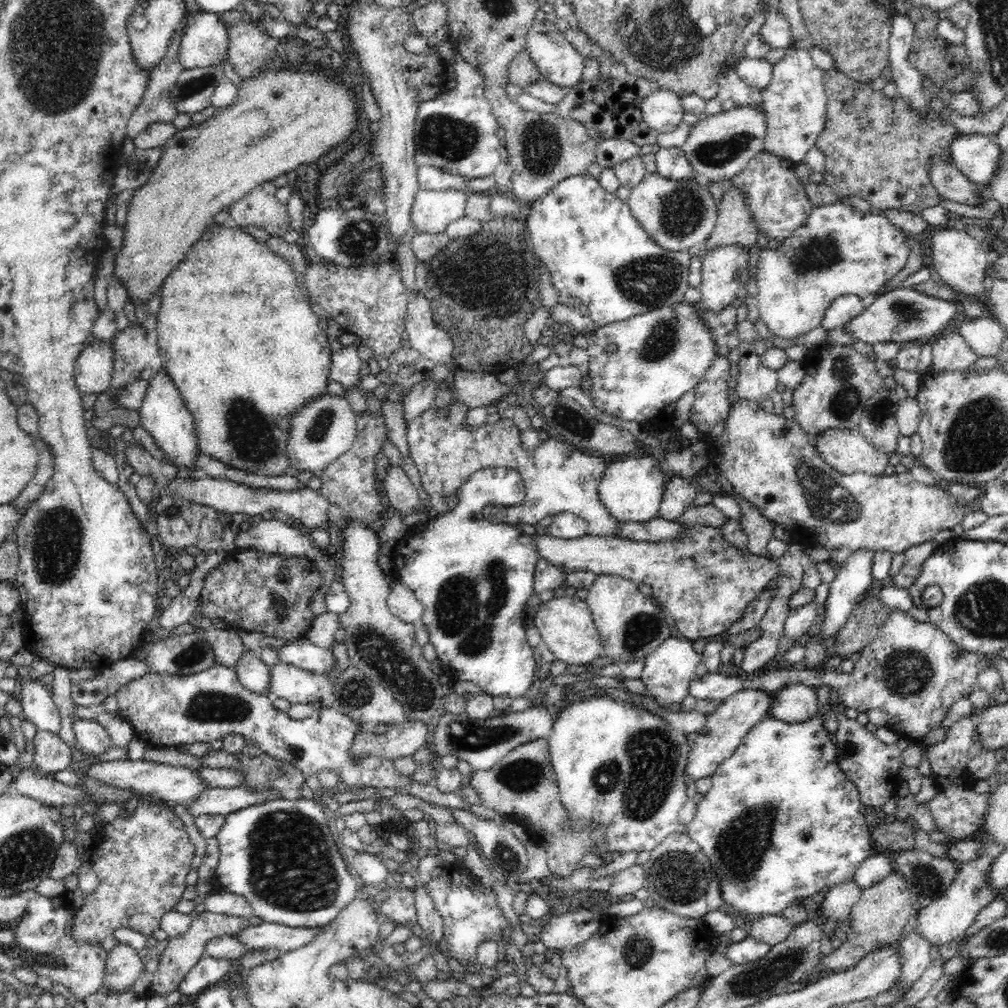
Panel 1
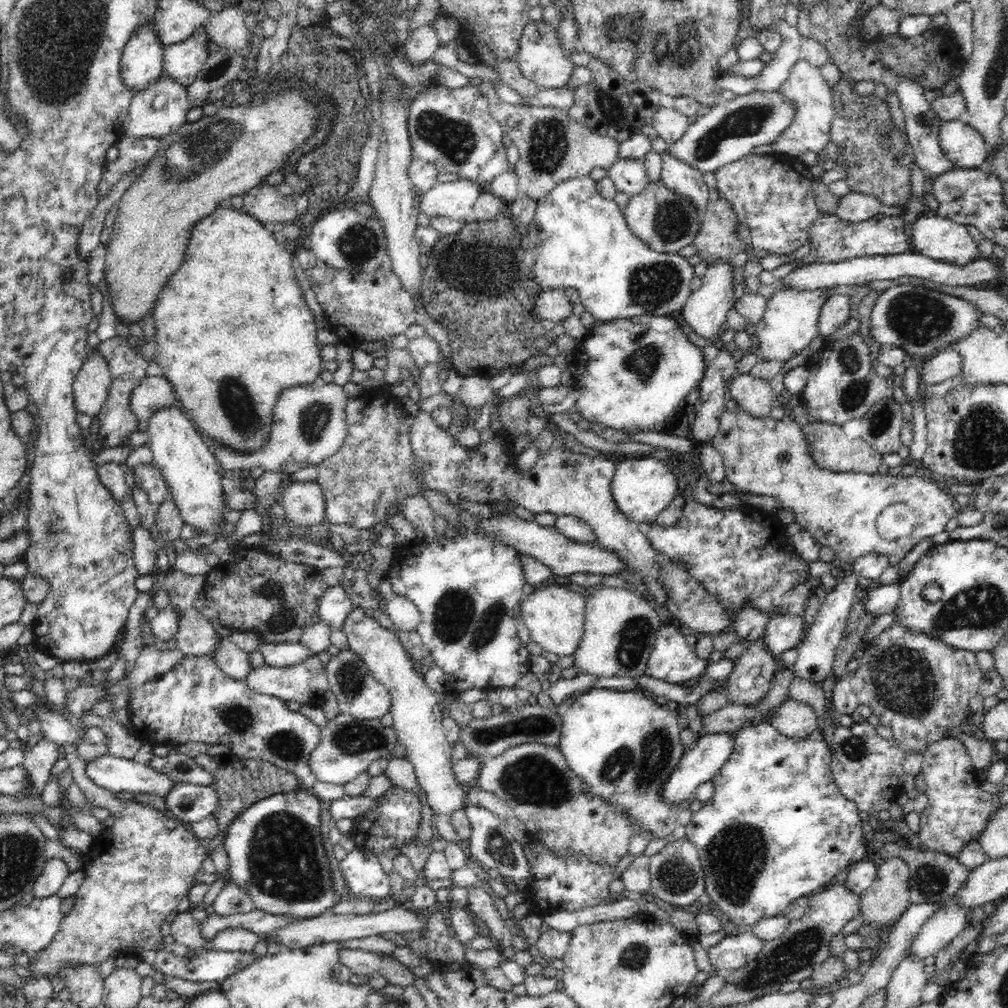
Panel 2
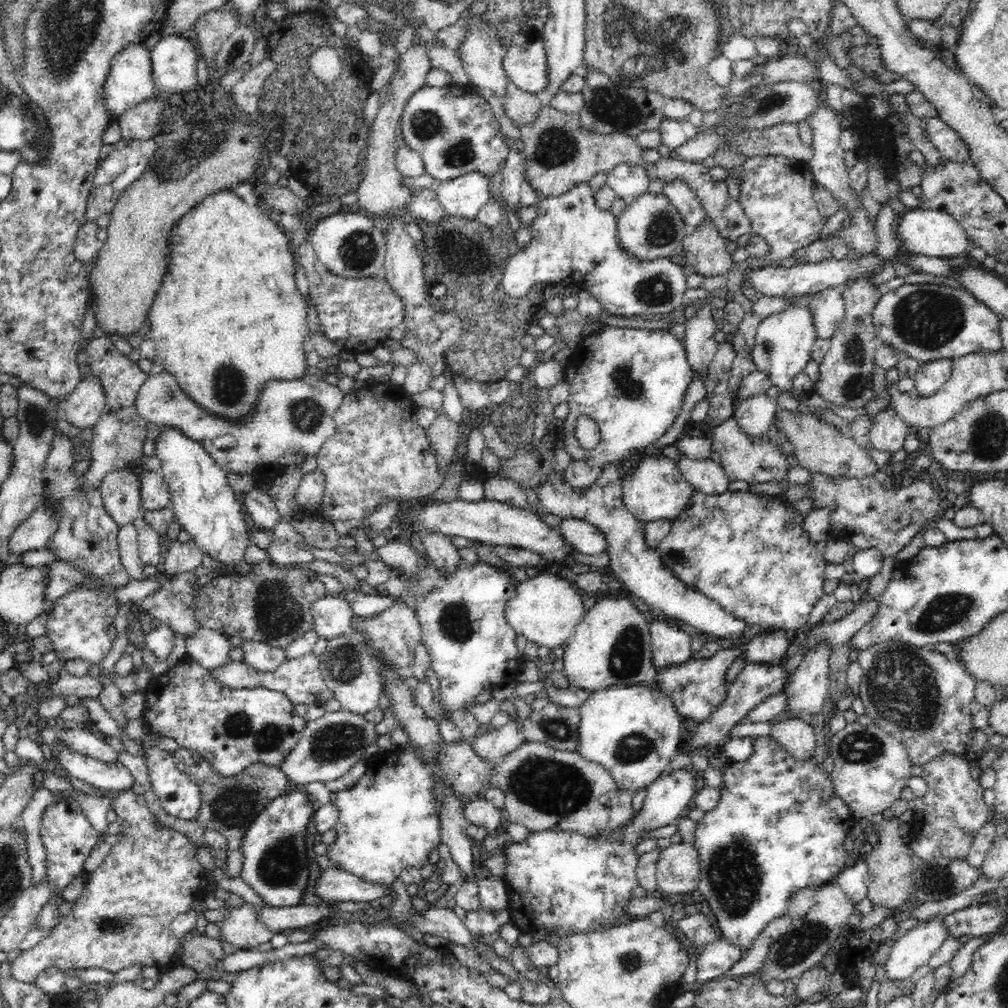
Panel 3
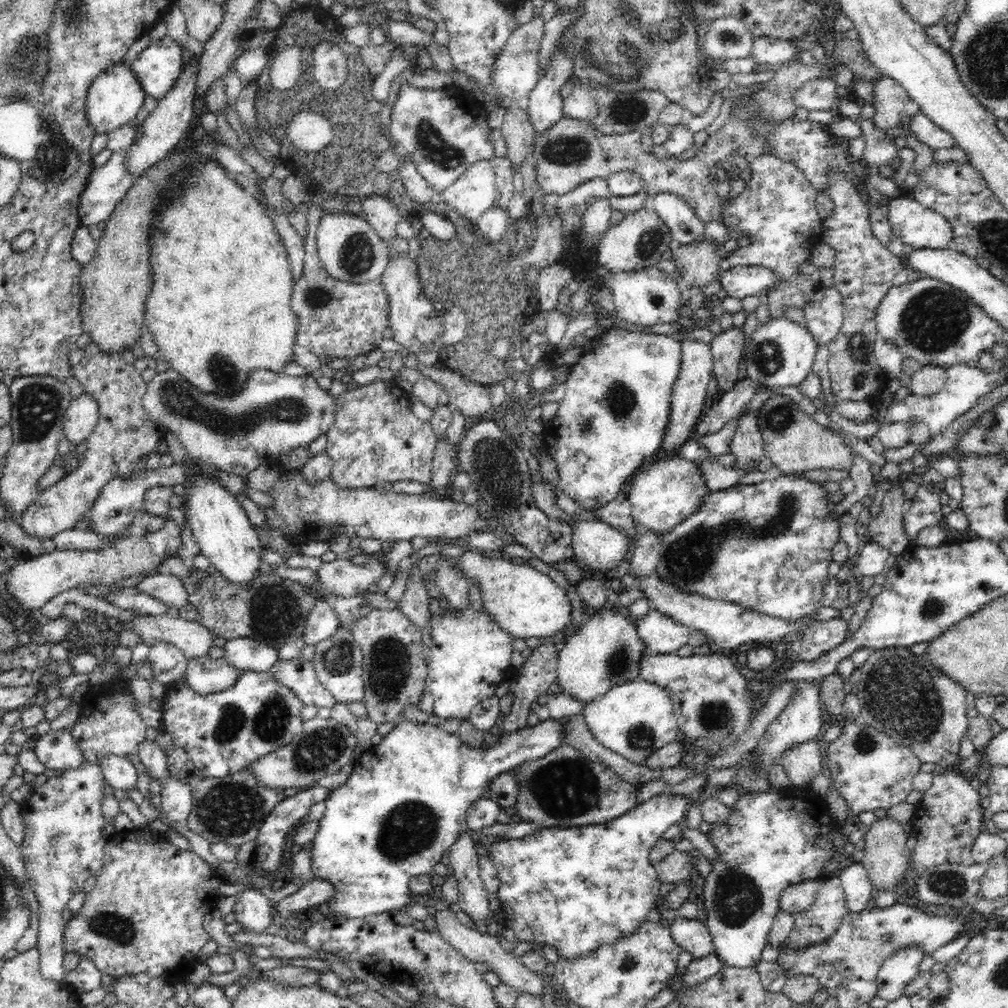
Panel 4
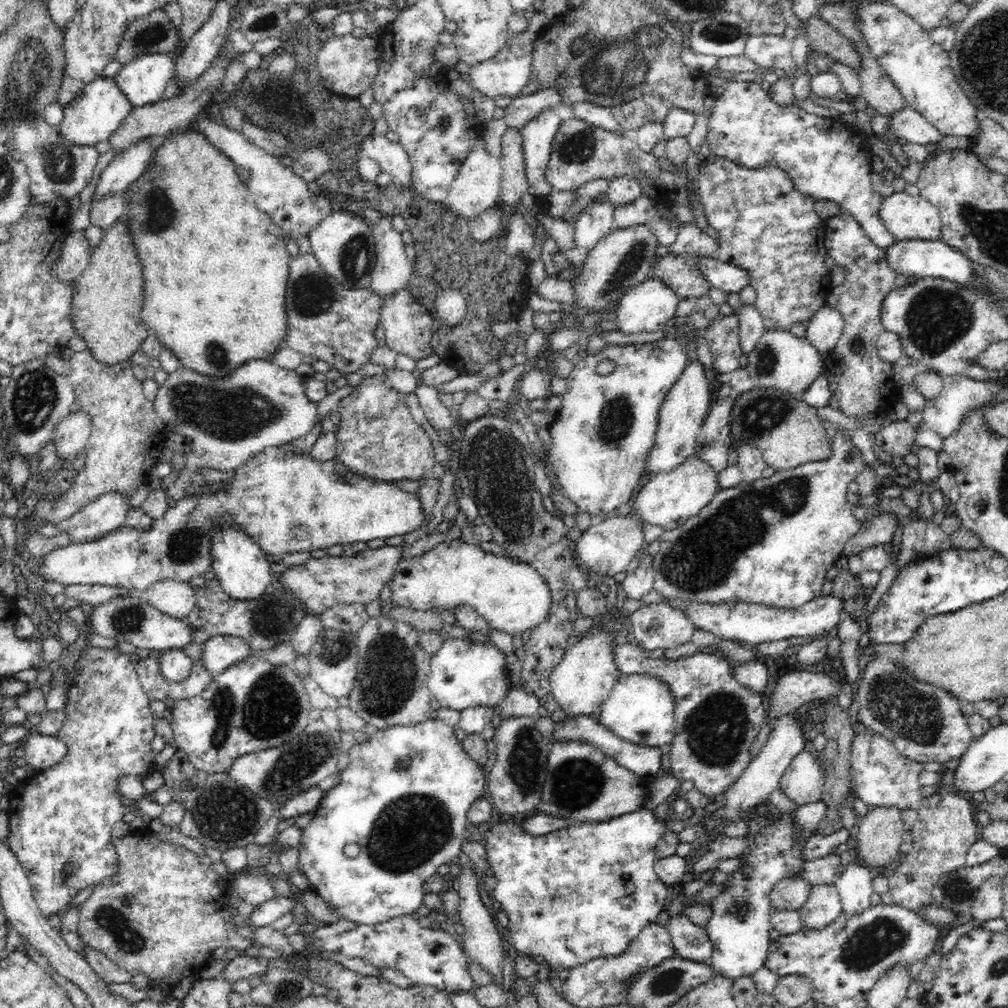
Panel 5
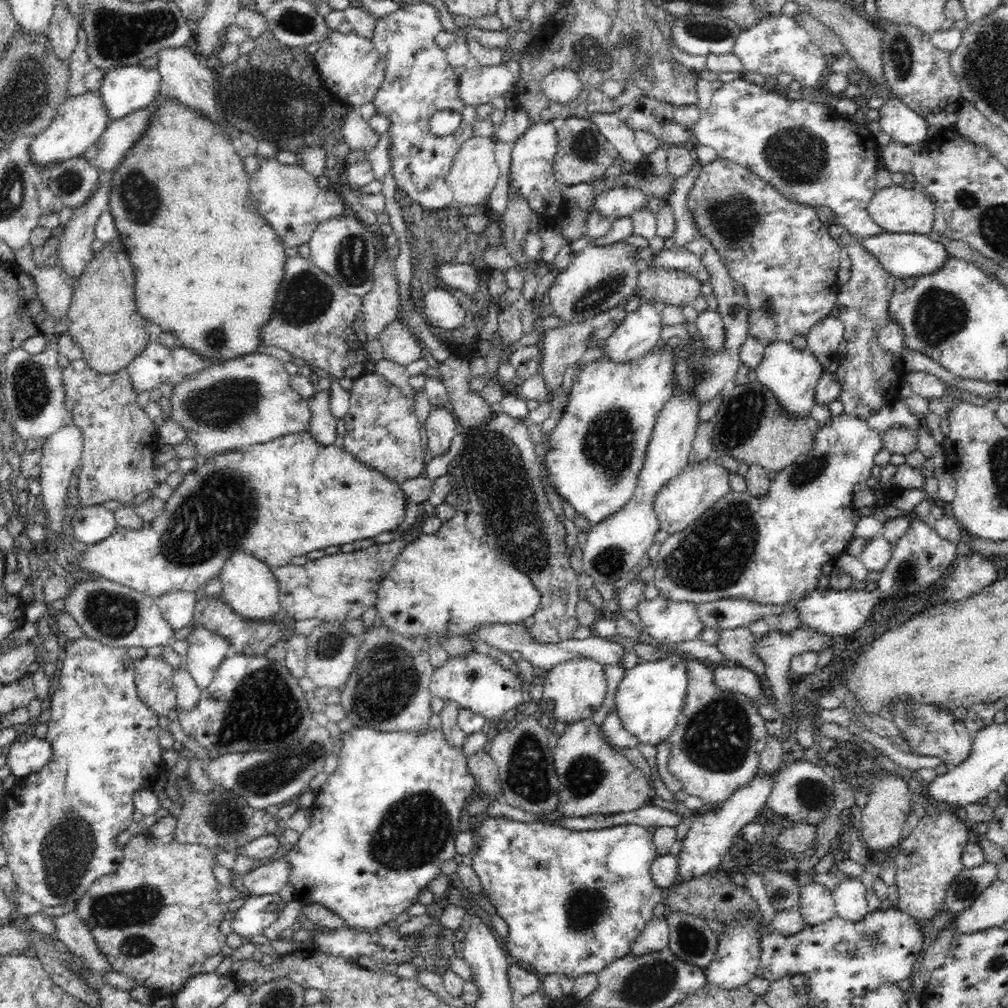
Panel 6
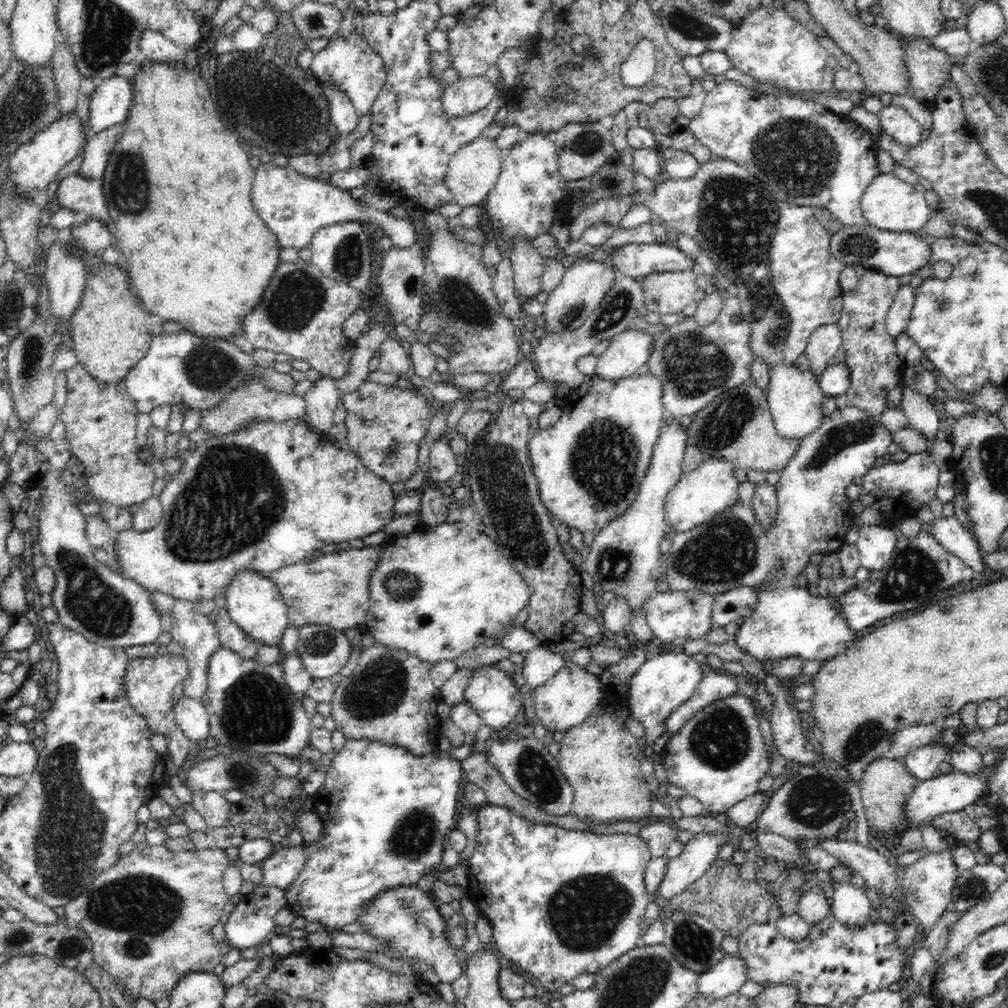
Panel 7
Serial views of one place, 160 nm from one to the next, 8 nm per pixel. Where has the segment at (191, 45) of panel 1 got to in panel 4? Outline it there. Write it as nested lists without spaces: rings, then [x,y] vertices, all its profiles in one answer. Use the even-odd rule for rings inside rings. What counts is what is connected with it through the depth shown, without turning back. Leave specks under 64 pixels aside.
[[[169,36],[151,41],[131,64],[134,76],[146,96],[160,100],[170,92],[187,55],[181,43]]]

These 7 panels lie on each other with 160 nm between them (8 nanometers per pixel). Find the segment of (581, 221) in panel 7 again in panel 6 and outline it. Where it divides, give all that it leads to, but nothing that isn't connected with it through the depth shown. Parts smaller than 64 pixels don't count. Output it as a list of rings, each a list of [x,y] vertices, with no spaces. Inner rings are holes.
[[[614,186],[606,192],[598,194],[592,210],[610,219],[630,216],[640,210],[645,202],[642,190],[631,186]]]

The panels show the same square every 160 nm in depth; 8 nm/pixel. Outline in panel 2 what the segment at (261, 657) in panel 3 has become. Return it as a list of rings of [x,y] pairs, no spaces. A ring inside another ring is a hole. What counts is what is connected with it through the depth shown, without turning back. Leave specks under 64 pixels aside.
[[[262,641],[257,650],[264,657],[266,666],[286,667],[298,664],[314,655],[308,647],[298,643],[267,643]]]

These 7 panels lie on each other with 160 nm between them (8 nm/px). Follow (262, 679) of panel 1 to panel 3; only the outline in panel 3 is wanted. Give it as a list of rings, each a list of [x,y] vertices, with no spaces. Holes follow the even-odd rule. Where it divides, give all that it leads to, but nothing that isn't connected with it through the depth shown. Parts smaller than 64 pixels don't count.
[[[200,627],[185,638],[186,657],[192,657],[204,668],[212,670],[232,661],[228,657],[231,642],[229,637],[219,630]]]

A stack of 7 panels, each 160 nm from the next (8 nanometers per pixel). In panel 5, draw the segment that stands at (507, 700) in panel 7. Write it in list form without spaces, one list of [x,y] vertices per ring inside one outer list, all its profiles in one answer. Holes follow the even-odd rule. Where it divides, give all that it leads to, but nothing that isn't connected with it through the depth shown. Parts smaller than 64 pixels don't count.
[[[471,635],[467,639],[446,638],[431,657],[428,688],[440,707],[461,711],[470,707],[498,706],[512,688],[506,672],[506,654],[492,642]]]

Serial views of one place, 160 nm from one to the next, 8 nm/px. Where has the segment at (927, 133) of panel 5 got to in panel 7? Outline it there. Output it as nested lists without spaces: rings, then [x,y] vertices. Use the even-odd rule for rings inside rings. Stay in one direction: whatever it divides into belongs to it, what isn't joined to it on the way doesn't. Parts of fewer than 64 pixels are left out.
[[[894,104],[886,106],[877,113],[877,116],[880,117],[884,132],[902,146],[913,147],[925,136],[919,123],[909,115],[906,109],[900,106]]]

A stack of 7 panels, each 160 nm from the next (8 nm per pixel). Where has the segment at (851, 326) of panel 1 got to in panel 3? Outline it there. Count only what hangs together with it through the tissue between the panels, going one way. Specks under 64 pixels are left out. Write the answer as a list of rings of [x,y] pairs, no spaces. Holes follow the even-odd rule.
[[[904,283],[895,291],[888,291],[875,305],[873,324],[884,343],[895,348],[900,354],[914,358],[920,363],[939,359],[954,359],[971,353],[994,353],[1002,351],[1000,317],[988,306],[961,288],[939,286],[934,283]]]

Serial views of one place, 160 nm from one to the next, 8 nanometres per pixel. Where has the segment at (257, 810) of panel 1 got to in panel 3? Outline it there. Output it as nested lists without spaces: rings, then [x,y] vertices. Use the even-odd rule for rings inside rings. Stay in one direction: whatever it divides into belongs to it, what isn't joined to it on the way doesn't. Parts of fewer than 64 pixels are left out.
[[[292,790],[274,798],[265,810],[262,810],[255,820],[248,826],[241,843],[240,850],[244,853],[244,862],[240,876],[251,886],[263,900],[272,908],[303,905],[302,895],[306,890],[310,861],[306,858],[306,840],[308,823],[316,812],[316,805],[312,804],[309,794]]]

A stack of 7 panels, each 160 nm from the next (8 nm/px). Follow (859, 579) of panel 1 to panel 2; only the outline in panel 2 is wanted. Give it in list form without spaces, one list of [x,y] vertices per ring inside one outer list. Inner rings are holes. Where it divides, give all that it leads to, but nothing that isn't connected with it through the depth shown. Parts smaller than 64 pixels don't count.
[[[858,573],[846,576],[825,596],[819,611],[812,622],[806,625],[802,640],[797,644],[798,657],[791,667],[795,676],[802,680],[810,680],[822,685],[826,678],[832,676],[833,656],[836,647],[845,642],[845,628],[851,606],[856,602],[856,586],[858,586]]]

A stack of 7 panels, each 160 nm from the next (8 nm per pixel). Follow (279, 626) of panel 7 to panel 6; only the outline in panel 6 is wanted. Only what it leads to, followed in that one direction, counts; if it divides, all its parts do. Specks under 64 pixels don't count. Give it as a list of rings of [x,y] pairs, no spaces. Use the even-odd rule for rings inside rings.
[[[243,550],[230,554],[222,568],[222,599],[238,616],[258,622],[272,622],[274,618],[281,616],[279,584],[273,569]]]

